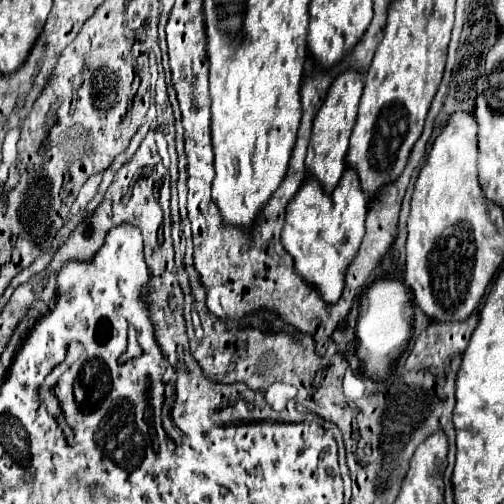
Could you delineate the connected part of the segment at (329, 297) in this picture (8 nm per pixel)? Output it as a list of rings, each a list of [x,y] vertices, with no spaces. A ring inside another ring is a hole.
[[[352,168],[344,172],[330,196],[314,178],[306,178],[302,188],[288,204],[286,222],[282,228],[282,244],[294,260],[296,274],[318,292],[324,304],[336,304],[342,296],[346,268],[352,264],[364,238],[366,212],[368,196],[360,190],[358,174]]]

